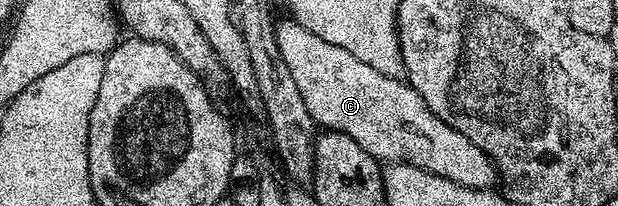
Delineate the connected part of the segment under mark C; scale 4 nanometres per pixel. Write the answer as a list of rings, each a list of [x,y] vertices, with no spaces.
[[[280,20],[275,29],[278,50],[316,126],[354,138],[376,160],[413,164],[430,174],[450,178],[460,187],[492,188],[497,183],[498,173],[491,158],[478,150],[466,134],[458,134],[454,126],[446,126],[422,102],[422,94],[411,88],[407,79],[387,76],[374,70],[374,66],[366,66],[350,50],[342,50],[342,46],[318,38],[318,34],[310,34],[297,20]]]

